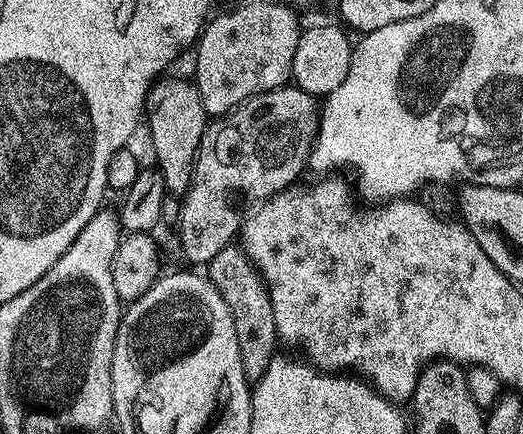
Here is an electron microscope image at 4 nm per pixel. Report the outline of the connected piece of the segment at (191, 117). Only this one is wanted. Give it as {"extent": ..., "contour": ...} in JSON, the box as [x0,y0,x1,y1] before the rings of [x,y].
{"extent":[149,80,207,198],"contour":[[[164,80],[154,84],[149,93],[149,136],[153,139],[153,152],[157,155],[155,168],[163,174],[166,193],[170,197],[181,198],[193,180],[193,163],[197,161],[197,151],[207,127],[207,117],[196,83]]]}

